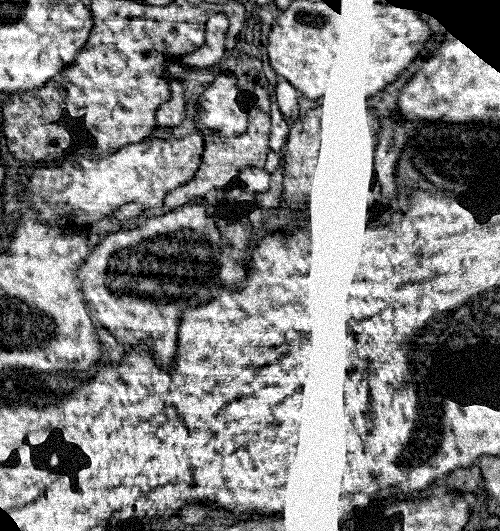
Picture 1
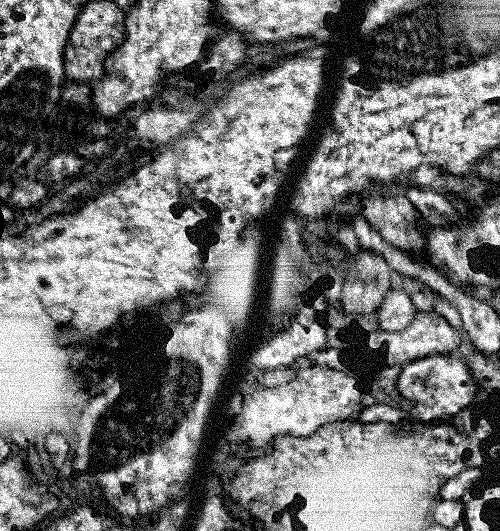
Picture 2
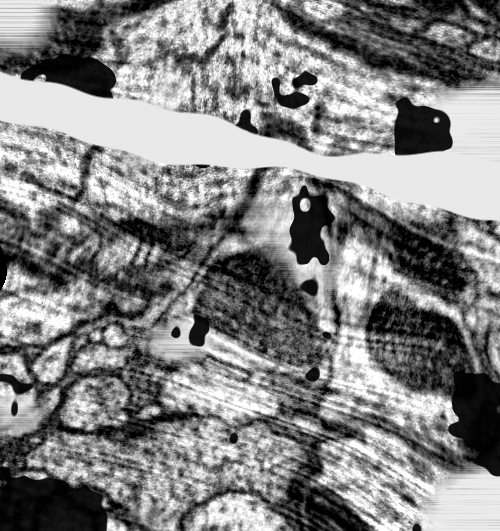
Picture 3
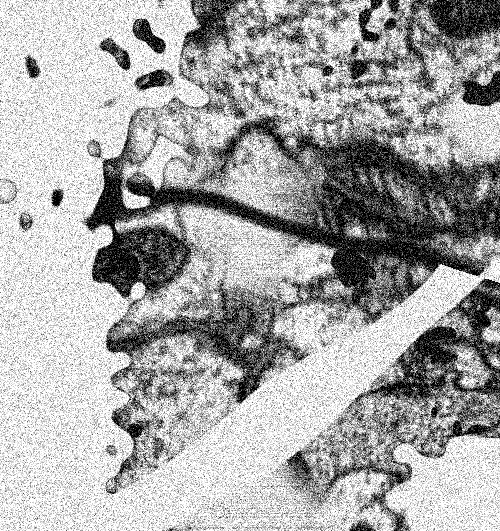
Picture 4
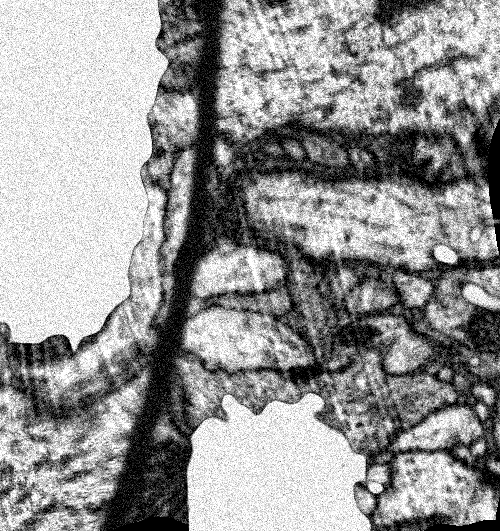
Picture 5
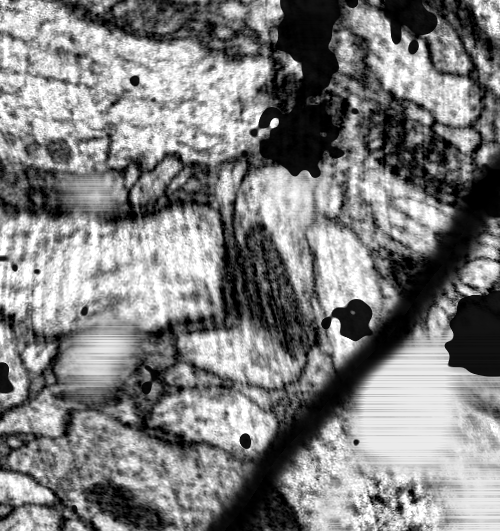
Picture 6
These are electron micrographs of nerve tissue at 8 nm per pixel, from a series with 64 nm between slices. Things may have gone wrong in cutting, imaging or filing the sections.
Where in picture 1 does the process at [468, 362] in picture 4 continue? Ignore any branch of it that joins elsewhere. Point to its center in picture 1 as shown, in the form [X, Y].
[222, 110]

